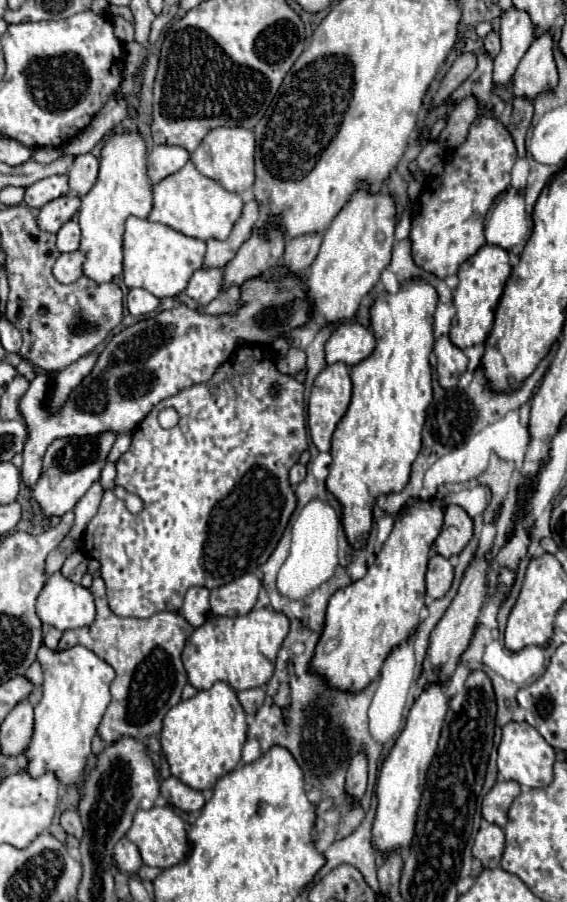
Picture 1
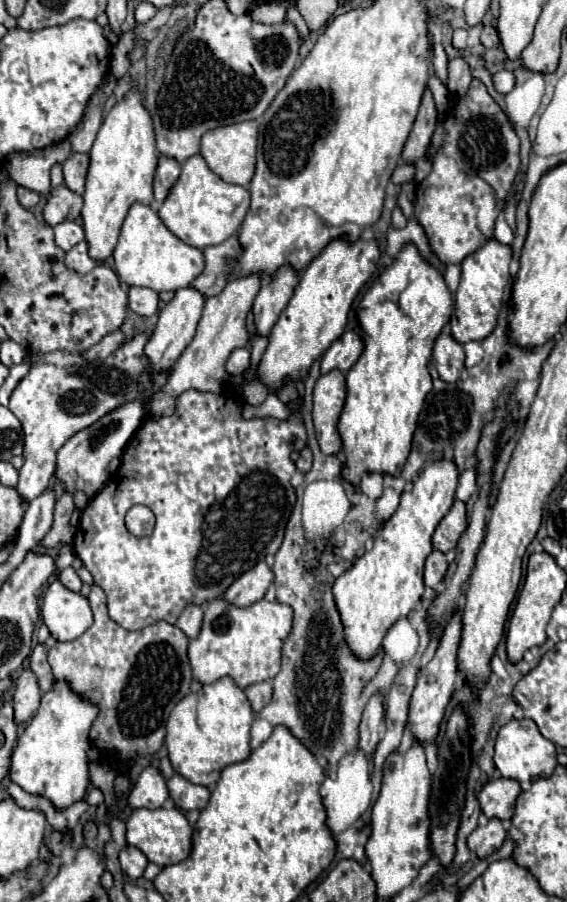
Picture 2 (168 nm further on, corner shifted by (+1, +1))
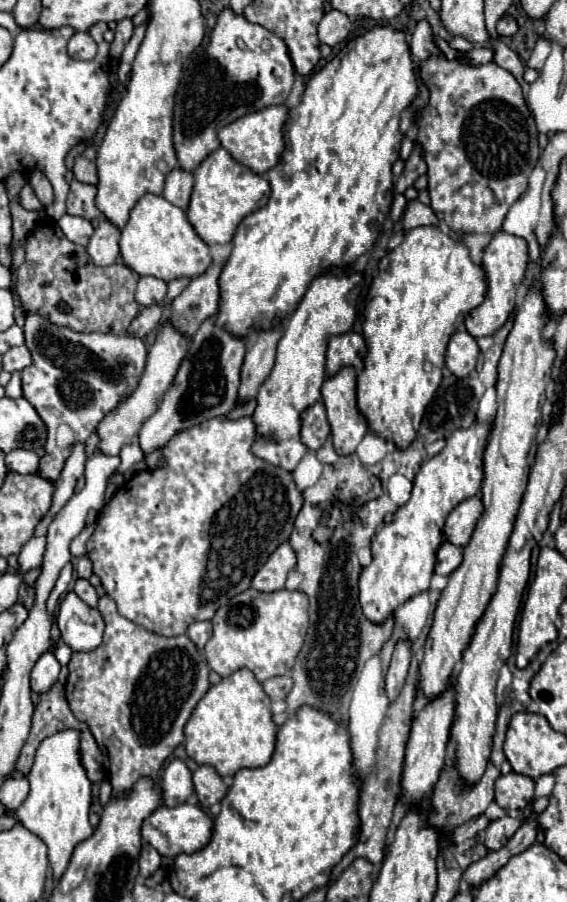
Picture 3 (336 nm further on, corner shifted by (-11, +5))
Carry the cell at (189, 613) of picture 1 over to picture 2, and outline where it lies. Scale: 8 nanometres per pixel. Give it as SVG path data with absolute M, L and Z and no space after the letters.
M187 605L181 613L181 617L177 619L177 627L189 637L195 639L197 631L201 629L201 621L203 621L203 605Z

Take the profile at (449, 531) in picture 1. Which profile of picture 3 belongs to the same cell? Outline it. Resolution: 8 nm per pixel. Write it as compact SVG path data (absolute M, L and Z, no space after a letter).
M469 497L465 501L461 501L447 517L443 533L447 537L447 541L451 541L453 545L465 547L473 535L473 529L477 525L477 519L483 513L483 503L479 497Z

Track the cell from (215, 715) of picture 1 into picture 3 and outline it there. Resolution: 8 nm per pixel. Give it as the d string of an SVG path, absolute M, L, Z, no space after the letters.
M239 669L233 675L211 685L205 697L197 703L191 719L185 725L185 751L199 765L213 765L221 777L235 775L243 767L263 767L275 751L279 725L273 721L271 699L249 669Z

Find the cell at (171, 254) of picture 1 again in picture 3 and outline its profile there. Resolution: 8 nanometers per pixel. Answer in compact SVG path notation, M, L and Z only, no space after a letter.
M145 193L131 209L129 221L121 231L119 249L123 263L139 275L151 275L163 281L179 277L197 277L211 265L209 245L195 233L187 215L161 195Z

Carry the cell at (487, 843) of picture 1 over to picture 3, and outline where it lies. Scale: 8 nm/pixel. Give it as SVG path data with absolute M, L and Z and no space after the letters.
M505 815L505 817L497 819L497 821L491 821L491 825L485 829L485 841L483 841L483 845L487 849L491 849L491 851L501 849L513 837L513 833L517 831L517 827L521 827L521 821L509 817L509 815Z

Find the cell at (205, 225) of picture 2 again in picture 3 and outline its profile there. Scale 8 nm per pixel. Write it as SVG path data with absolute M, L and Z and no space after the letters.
M219 147L195 169L195 187L191 193L187 219L207 245L225 245L233 239L237 223L241 223L245 215L261 209L269 195L271 187L263 175L257 175L249 167L237 163L227 149Z

